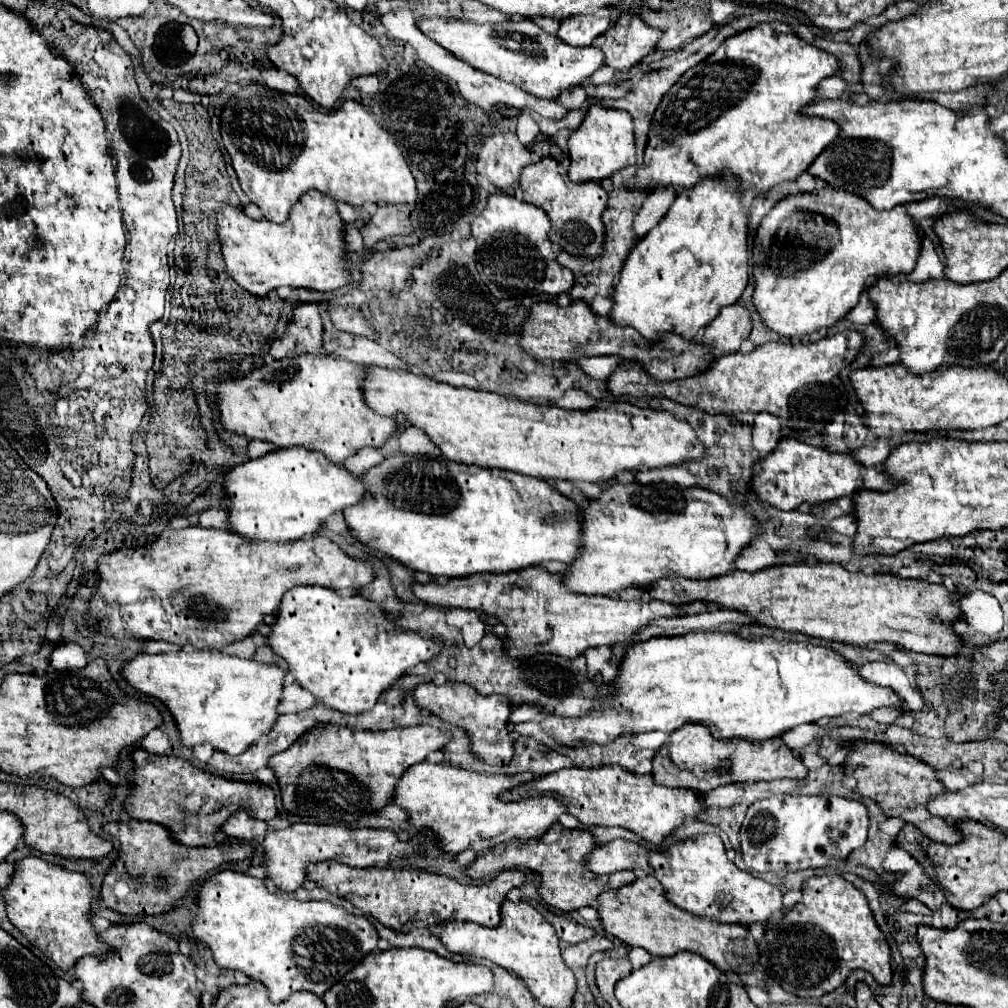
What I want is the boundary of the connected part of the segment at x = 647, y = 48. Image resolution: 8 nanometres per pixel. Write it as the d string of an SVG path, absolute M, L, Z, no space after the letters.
M621 14L607 32L593 40L591 46L605 52L605 66L613 70L629 70L655 50L659 38L661 30L647 26L633 14Z

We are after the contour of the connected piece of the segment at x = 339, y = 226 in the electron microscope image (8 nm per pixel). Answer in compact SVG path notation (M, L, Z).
M305 192L285 224L273 224L265 218L253 220L233 206L223 206L217 212L217 238L227 266L225 270L253 296L267 296L267 292L279 286L313 288L321 292L343 288L351 278L343 236L343 220L339 218L335 200L329 200L323 192Z

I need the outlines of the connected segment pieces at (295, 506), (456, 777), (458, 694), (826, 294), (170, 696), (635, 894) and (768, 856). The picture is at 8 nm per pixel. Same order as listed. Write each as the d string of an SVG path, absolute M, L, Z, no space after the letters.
M293 446L229 468L225 472L225 494L231 502L227 508L229 530L249 542L291 542L313 536L325 518L357 504L365 488L359 476L329 462L323 454Z
M421 762L405 770L397 782L393 802L405 810L413 828L429 828L443 852L483 852L505 840L531 840L543 836L557 822L557 818L567 812L555 798L523 798L517 802L499 800L503 790L511 790L521 782L523 780L519 778L503 774L477 774L455 766Z
M431 682L419 684L413 690L413 700L419 708L427 708L433 716L451 722L455 726L461 726L471 740L471 752L479 760L491 766L503 766L503 762L509 764L509 760L513 758L513 742L509 740L509 732L505 730L507 718L511 714L509 700L501 700L497 694L481 696L475 692L475 688L453 682L447 682L443 686L435 686Z
M829 186L813 194L795 194L781 200L761 220L753 242L753 304L761 322L779 336L799 340L819 328L831 328L837 320L847 316L847 312L857 306L857 298L865 290L865 280L869 276L907 274L909 260L917 260L921 250L917 228L905 214L905 206L879 212L859 196Z
M179 650L161 654L137 654L123 664L123 678L147 696L161 700L171 712L181 746L211 744L227 754L241 754L253 740L267 734L277 720L277 704L283 692L283 670L279 666L241 660L237 656Z
M641 876L619 890L603 892L603 896L597 896L597 912L601 926L609 936L625 942L627 946L645 948L653 956L673 956L675 952L687 950L703 956L719 970L735 974L751 972L751 966L757 960L757 942L743 926L713 924L713 920L705 920L705 916L697 918L677 908L665 898L663 886L653 876Z
M775 794L755 802L741 826L741 856L755 872L793 872L825 868L831 860L845 860L847 854L867 840L867 808L857 800L839 796L789 796Z

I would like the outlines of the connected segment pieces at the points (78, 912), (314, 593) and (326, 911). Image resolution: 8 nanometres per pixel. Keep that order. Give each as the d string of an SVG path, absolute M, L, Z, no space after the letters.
M23 858L15 862L15 872L3 890L3 898L9 922L61 970L73 968L81 956L101 956L109 950L107 944L97 940L89 922L91 882L79 872L47 864L41 858Z
M297 586L285 592L267 644L287 662L301 688L343 714L371 710L381 692L393 686L407 668L431 660L441 650L435 638L425 640L397 630L371 600L357 594L337 596L321 586Z
M225 870L225 872L219 872L219 874L213 874L211 878L207 878L199 890L197 890L197 916L195 920L191 922L193 926L193 936L197 940L201 940L203 944L209 946L209 950L213 952L213 958L215 962L221 966L221 968L233 968L233 970L241 970L243 974L247 974L251 980L259 980L265 988L267 988L267 994L269 994L269 1000L271 1002L283 1002L287 1000L293 992L299 992L299 990L307 990L307 992L313 992L317 996L323 996L335 982L339 982L353 966L357 966L361 962L363 956L367 956L369 952L375 952L377 950L377 932L373 928L373 924L365 918L365 916L353 916L349 914L345 908L341 906L335 906L331 902L301 902L301 900L291 900L291 898L281 898L277 894L271 894L267 892L267 886L265 886L265 880L261 878L253 878L253 876L247 876L247 874L241 874L241 872L233 872L233 870Z

